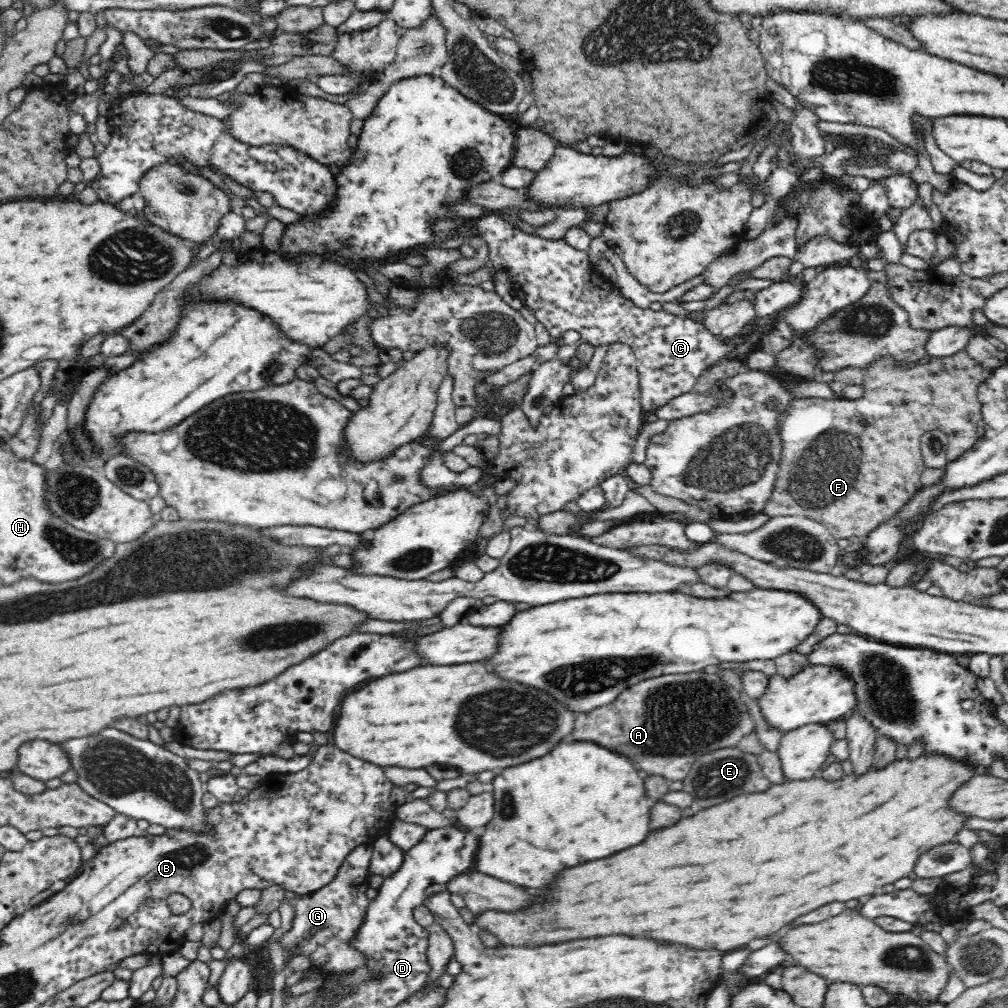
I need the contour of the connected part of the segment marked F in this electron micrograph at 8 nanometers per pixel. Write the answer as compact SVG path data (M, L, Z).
M963 350L953 354L952 356L936 358L926 356L926 358L917 361L913 364L900 365L894 363L894 359L880 359L873 362L866 370L864 370L863 380L861 385L864 387L863 397L859 399L836 399L826 400L821 398L793 398L789 401L786 409L780 413L776 420L776 427L778 427L778 435L782 441L782 450L780 452L780 462L778 464L778 472L775 480L774 488L770 494L770 498L764 504L763 513L769 518L778 516L796 516L810 518L821 523L834 538L849 539L850 536L857 536L858 538L865 538L870 532L873 532L878 526L881 526L888 519L893 518L900 508L902 508L923 484L920 482L920 476L925 469L921 453L921 436L931 430L944 431L947 434L948 450L947 457L950 460L960 458L967 450L977 443L980 438L978 436L978 422L982 420L981 417L981 402L977 397L977 388L984 382L991 374L993 369L980 365L974 359L968 357Z

